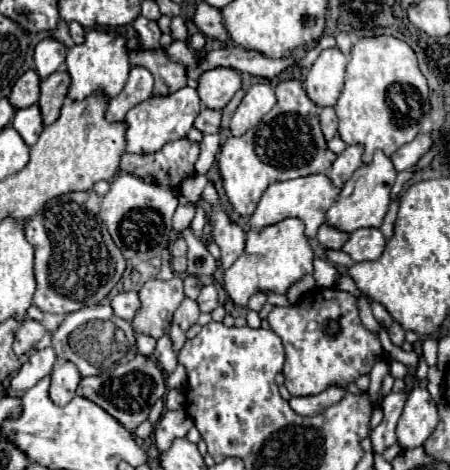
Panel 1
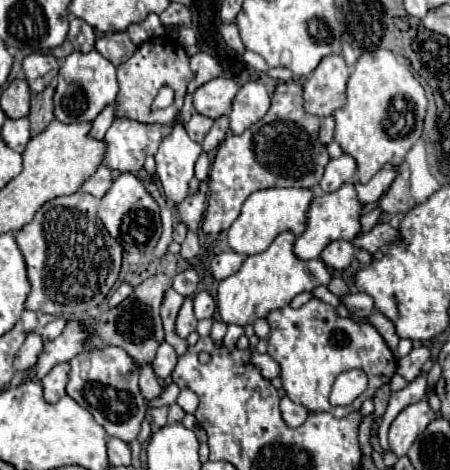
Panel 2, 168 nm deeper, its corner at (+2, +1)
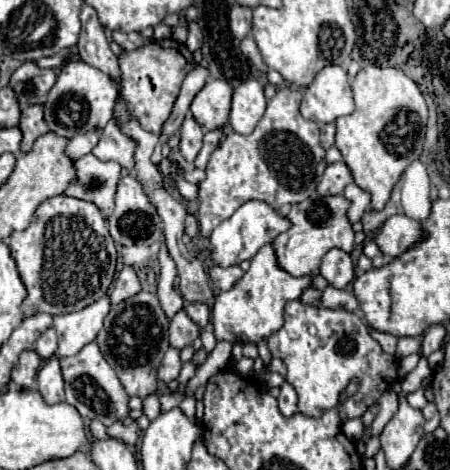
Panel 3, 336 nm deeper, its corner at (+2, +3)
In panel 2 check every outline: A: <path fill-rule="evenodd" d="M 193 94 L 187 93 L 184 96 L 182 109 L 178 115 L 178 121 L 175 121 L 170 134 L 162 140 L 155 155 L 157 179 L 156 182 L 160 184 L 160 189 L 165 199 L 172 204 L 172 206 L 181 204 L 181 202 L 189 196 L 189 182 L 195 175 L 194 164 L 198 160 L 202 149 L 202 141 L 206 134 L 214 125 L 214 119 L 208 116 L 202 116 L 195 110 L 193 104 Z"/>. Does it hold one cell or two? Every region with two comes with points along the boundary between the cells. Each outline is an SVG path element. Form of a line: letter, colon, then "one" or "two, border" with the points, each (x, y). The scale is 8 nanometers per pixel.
A: two, border (197, 111), (184, 123), (184, 129), (192, 139), (200, 143)

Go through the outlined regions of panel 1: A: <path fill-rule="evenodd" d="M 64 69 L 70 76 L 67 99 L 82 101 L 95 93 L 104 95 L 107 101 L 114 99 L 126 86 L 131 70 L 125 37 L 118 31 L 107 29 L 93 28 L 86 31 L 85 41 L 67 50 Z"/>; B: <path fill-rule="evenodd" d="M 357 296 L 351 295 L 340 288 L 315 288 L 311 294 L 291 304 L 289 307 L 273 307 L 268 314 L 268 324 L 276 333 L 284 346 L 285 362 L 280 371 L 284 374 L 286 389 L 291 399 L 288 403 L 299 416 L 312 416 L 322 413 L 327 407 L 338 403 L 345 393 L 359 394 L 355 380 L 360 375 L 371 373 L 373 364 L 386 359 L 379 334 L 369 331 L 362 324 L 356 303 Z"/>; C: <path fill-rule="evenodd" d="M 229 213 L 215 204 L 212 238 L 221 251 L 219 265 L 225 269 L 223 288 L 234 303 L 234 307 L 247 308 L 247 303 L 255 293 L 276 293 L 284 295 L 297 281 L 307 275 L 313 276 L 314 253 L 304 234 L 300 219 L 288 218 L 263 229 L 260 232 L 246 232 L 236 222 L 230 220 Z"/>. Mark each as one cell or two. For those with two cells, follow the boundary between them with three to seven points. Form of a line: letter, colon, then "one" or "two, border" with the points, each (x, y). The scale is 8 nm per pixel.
A: one
B: two, border (353, 382), (351, 381), (345, 387), (334, 384), (316, 394), (291, 396)
C: two, border (247, 232), (243, 251), (225, 269)

